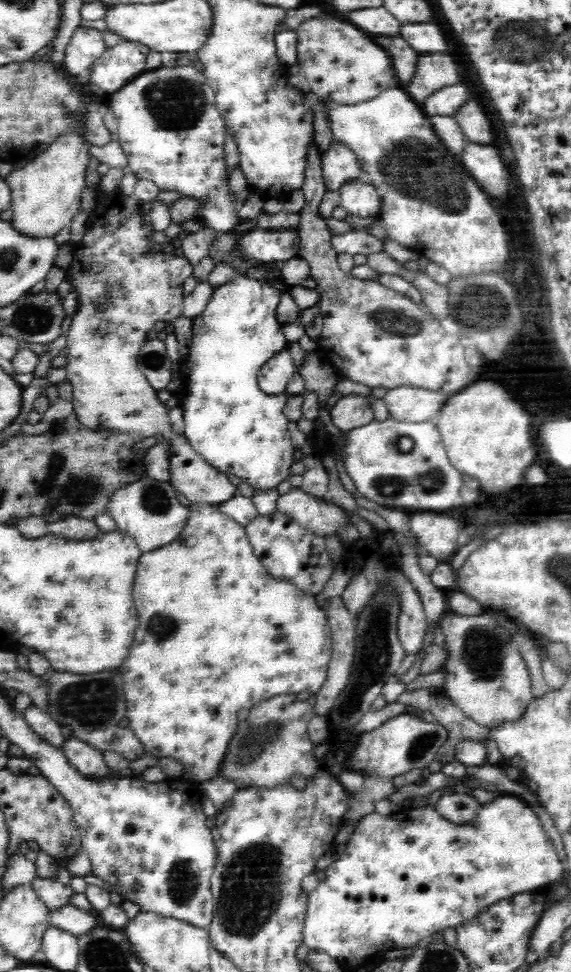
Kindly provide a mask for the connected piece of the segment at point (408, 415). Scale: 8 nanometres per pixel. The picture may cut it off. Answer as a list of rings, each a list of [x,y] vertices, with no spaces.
[[[400,386],[388,390],[383,400],[394,420],[419,423],[435,419],[447,398],[443,392]]]

